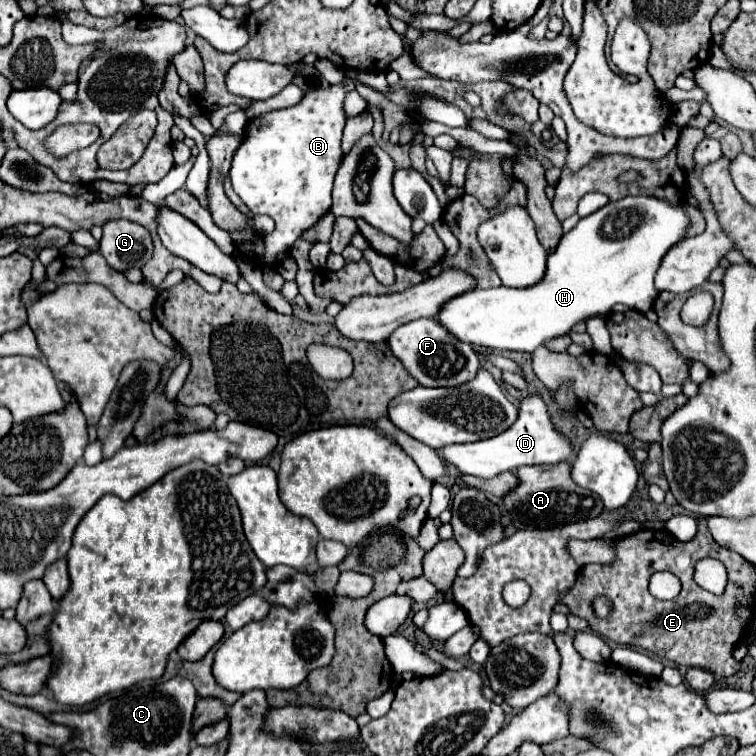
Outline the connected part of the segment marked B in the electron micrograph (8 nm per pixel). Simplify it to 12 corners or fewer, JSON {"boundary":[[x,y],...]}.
{"boundary":[[345,90],[247,122],[231,184],[275,270],[331,208]]}

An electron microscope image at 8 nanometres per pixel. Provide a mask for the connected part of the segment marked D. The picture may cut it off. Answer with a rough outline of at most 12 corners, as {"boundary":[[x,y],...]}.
{"boundary":[[541,396],[503,434],[445,446],[463,474],[493,478],[573,456]]}

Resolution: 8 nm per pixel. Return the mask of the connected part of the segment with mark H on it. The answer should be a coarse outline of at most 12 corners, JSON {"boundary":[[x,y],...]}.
{"boundary":[[627,196],[581,218],[541,282],[465,292],[439,322],[535,352],[617,302],[647,312],[683,210]]}

